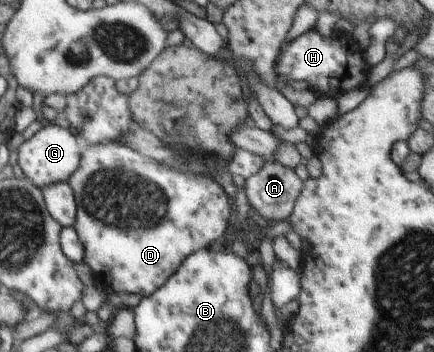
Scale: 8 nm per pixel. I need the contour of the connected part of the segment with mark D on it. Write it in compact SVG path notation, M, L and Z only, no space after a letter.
M108 143L87 147L81 157L80 168L68 179L76 201L75 231L84 247L83 263L92 269L97 284L110 292L148 296L184 264L188 255L204 250L214 239L223 239L230 205L222 187L205 175L182 173L166 166L162 161L142 156L129 146Z

